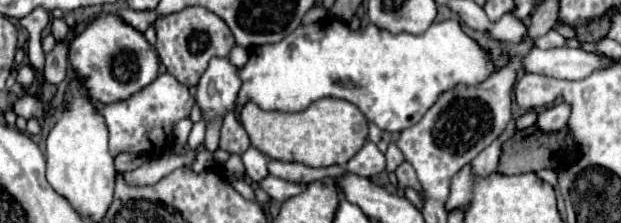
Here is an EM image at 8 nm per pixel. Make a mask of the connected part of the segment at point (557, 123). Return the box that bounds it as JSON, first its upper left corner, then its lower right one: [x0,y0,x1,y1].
[538,102,570,132]

